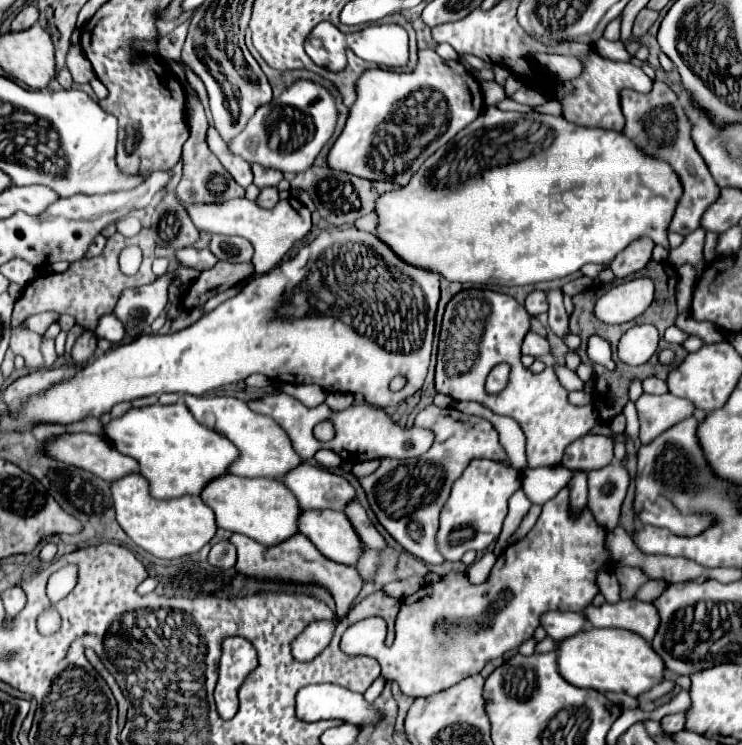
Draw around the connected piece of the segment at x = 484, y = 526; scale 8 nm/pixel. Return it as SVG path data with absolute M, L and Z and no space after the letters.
M473 460L461 478L455 482L447 506L439 518L437 546L447 562L457 562L467 550L487 550L501 532L507 516L509 496L521 488L521 474L507 464L493 460Z

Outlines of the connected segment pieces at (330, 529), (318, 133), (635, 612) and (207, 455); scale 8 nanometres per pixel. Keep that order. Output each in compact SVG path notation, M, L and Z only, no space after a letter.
M301 510L297 526L299 532L307 536L323 556L339 564L349 564L349 566L357 564L363 552L361 540L343 512Z
M297 80L279 98L261 106L243 132L239 132L229 144L229 152L241 156L249 164L261 164L265 168L275 168L281 172L305 172L321 148L327 144L335 130L337 110L333 96L315 82Z
M621 600L617 604L601 604L593 606L589 604L587 610L587 622L595 628L625 628L649 642L649 638L655 636L659 626L659 614L651 602L639 602L639 600Z
M177 402L173 406L143 406L143 408L131 408L119 418L111 418L107 424L103 424L103 436L113 444L115 450L119 450L125 456L131 456L139 462L139 474L147 478L149 492L157 500L167 498L179 498L183 494L199 494L203 486L213 480L215 476L221 476L227 472L227 466L239 456L239 450L221 434L207 430L195 418L189 414L187 406L183 402Z

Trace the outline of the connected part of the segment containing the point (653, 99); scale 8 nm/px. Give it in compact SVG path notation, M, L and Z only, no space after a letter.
M655 80L653 90L649 94L621 90L621 108L627 120L623 134L647 154L669 162L671 168L675 168L675 172L679 174L683 184L683 196L677 204L669 232L677 230L677 234L681 236L691 234L701 224L701 216L709 208L709 204L719 198L719 186L713 182L713 176L709 174L709 168L705 166L701 154L695 150L695 144L691 140L691 124L685 116L681 102L673 94L673 90L667 88L667 84Z

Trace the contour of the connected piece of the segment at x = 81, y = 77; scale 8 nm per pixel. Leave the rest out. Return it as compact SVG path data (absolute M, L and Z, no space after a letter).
M79 44L69 50L67 68L69 68L71 76L73 76L73 82L77 82L77 84L87 84L87 82L91 82L95 78L91 62L85 58L85 54L83 54Z

